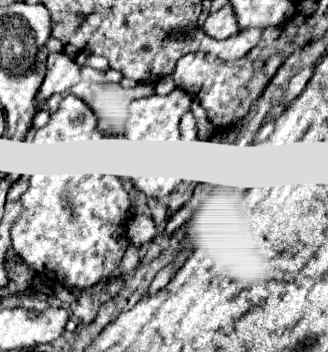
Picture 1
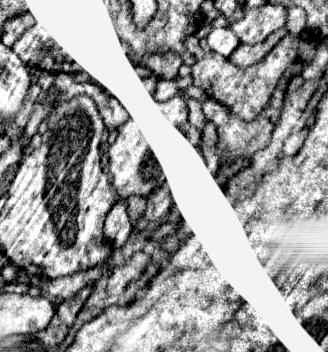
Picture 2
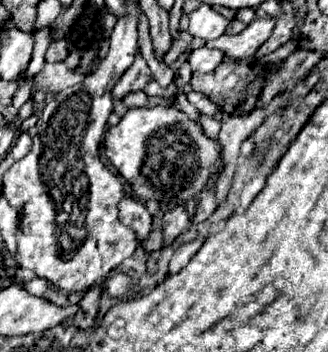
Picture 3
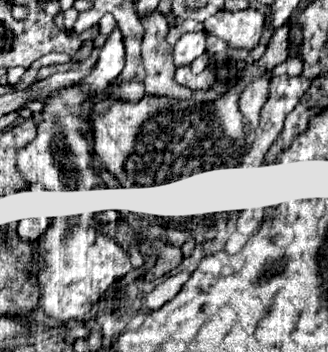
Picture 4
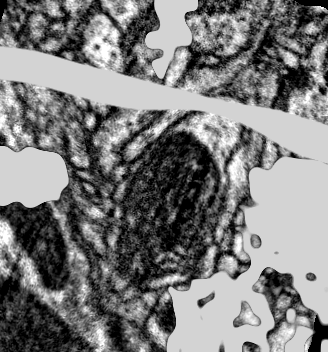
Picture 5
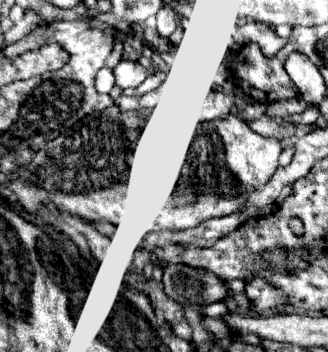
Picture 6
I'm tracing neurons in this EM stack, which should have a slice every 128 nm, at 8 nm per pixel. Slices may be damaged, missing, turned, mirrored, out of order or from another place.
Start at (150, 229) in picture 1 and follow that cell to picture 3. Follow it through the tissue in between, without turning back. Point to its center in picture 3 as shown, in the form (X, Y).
(132, 213)

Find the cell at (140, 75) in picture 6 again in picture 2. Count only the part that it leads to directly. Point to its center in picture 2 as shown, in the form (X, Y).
(223, 42)

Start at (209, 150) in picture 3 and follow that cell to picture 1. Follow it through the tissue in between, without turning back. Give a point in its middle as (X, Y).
(153, 125)

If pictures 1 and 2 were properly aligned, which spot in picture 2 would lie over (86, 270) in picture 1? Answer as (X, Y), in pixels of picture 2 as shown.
(73, 260)

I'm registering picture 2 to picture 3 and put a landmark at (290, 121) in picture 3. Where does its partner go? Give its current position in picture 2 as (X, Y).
(302, 123)

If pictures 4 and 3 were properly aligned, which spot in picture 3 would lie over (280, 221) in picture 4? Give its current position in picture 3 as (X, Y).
(278, 200)

